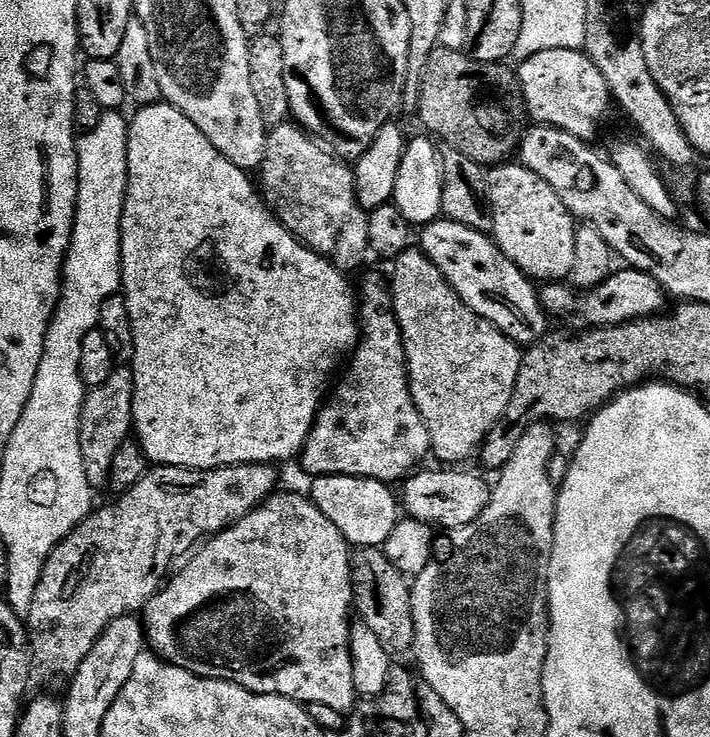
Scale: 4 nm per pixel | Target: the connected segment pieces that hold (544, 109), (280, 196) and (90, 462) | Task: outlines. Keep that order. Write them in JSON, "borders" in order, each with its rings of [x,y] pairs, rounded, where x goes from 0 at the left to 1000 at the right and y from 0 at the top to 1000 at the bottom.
{"borders":[[[[763,68],[731,83],[730,102],[738,129],[738,145],[756,170],[772,168],[777,174],[800,179],[808,187],[837,191],[845,179],[845,167],[855,160],[856,145],[861,148],[865,137],[854,117],[854,106],[848,106],[842,90],[837,90],[827,71]]],[[[394,168],[389,175],[385,172],[377,182],[377,208],[363,229],[363,259],[406,316],[449,347],[459,349],[473,364],[492,366],[490,364],[501,364],[513,351],[520,350],[523,326],[518,311],[520,289],[513,286],[501,267],[501,235],[492,224],[489,228],[485,223],[489,221],[480,213],[441,189],[421,168]]],[[[169,497],[158,503],[144,524],[128,528],[120,536],[118,555],[113,569],[113,598],[115,627],[121,632],[121,649],[131,664],[141,665],[154,655],[152,639],[158,636],[161,619],[187,590],[186,563],[189,562],[189,513],[185,498]]]]}

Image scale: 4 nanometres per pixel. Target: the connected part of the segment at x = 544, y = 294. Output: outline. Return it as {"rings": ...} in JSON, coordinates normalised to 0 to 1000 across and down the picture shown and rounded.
{"rings":[[[883,361],[863,368],[862,373],[839,391],[818,395],[815,400],[799,384],[772,383],[759,392],[761,412],[773,430],[794,429],[799,423],[811,423],[824,434],[824,441],[841,445],[858,445],[880,440],[889,434],[910,434],[914,429],[927,429],[937,422],[935,407],[938,398],[935,391],[915,372],[900,369],[896,364]]]}

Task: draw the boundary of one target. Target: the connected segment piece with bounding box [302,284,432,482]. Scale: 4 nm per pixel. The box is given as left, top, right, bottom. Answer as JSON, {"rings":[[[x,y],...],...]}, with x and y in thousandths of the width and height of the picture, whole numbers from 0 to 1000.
{"rings":[[[518,385],[513,391],[513,407],[510,402],[510,411],[506,414],[504,418],[504,433],[510,441],[510,449],[507,453],[507,465],[501,468],[499,476],[494,479],[493,493],[489,495],[489,499],[492,498],[490,506],[487,506],[485,512],[482,512],[483,509],[477,512],[477,516],[479,514],[480,516],[479,516],[479,522],[476,522],[473,526],[473,533],[470,533],[472,532],[472,526],[470,526],[470,531],[466,533],[466,536],[461,539],[459,547],[455,550],[455,552],[452,552],[451,563],[445,566],[445,573],[439,578],[439,589],[438,592],[434,593],[434,601],[428,604],[428,611],[425,615],[425,626],[428,624],[428,635],[431,639],[435,640],[437,643],[435,647],[444,649],[446,646],[459,646],[459,645],[490,645],[490,646],[503,646],[507,650],[527,650],[527,651],[537,651],[542,654],[554,654],[552,651],[559,651],[559,654],[563,654],[568,653],[570,649],[582,645],[582,642],[585,642],[587,636],[590,636],[593,631],[596,631],[592,628],[594,628],[597,623],[600,621],[604,623],[608,611],[608,601],[606,600],[606,589],[600,583],[600,578],[594,573],[594,567],[592,566],[592,563],[589,562],[589,556],[583,551],[583,540],[577,535],[577,524],[575,522],[575,493],[572,491],[572,486],[569,484],[569,465],[566,464],[566,453],[563,452],[563,444],[561,442],[561,437],[558,436],[558,429],[552,425],[551,417],[548,417],[548,414],[544,411],[544,408],[548,406],[548,402],[549,402],[548,392],[542,389],[542,387],[539,391],[539,388],[535,385]]]}

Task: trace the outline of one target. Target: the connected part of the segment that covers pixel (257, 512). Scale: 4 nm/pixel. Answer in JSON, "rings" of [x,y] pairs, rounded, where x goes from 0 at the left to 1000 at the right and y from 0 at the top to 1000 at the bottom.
{"rings":[[[390,666],[379,673],[365,689],[359,689],[356,695],[342,700],[334,711],[325,711],[324,715],[310,720],[306,727],[297,729],[258,767],[261,771],[254,777],[249,775],[227,798],[224,806],[208,818],[208,824],[200,832],[207,878],[235,901],[244,901],[256,909],[268,909],[275,917],[297,923],[321,923],[324,927],[341,931],[354,939],[408,947],[415,950],[418,955],[430,958],[446,955],[448,959],[463,961],[468,966],[494,967],[504,954],[504,940],[499,931],[496,889],[490,881],[493,856],[490,829],[494,832],[499,825],[497,753],[497,745],[487,729],[483,727],[482,720],[476,719],[475,714],[470,714],[458,697],[454,697],[454,692],[441,684],[432,672],[421,673],[417,668]]]}

